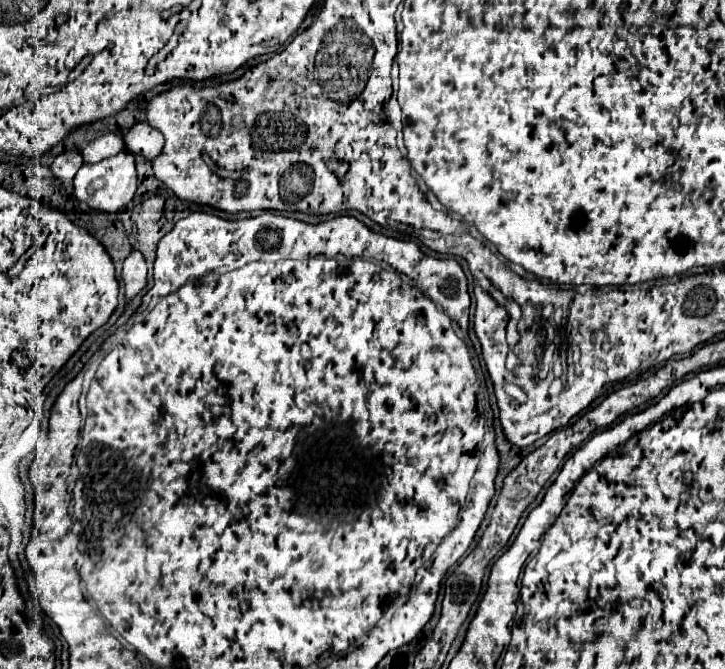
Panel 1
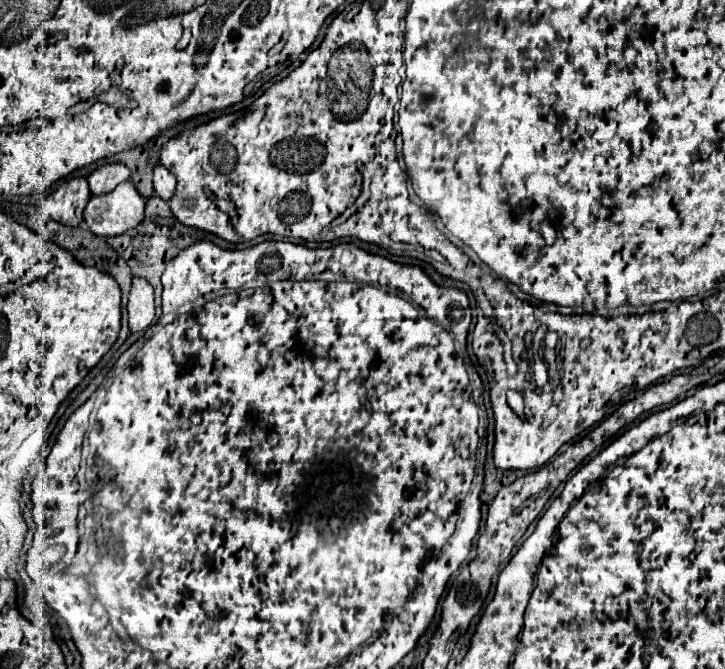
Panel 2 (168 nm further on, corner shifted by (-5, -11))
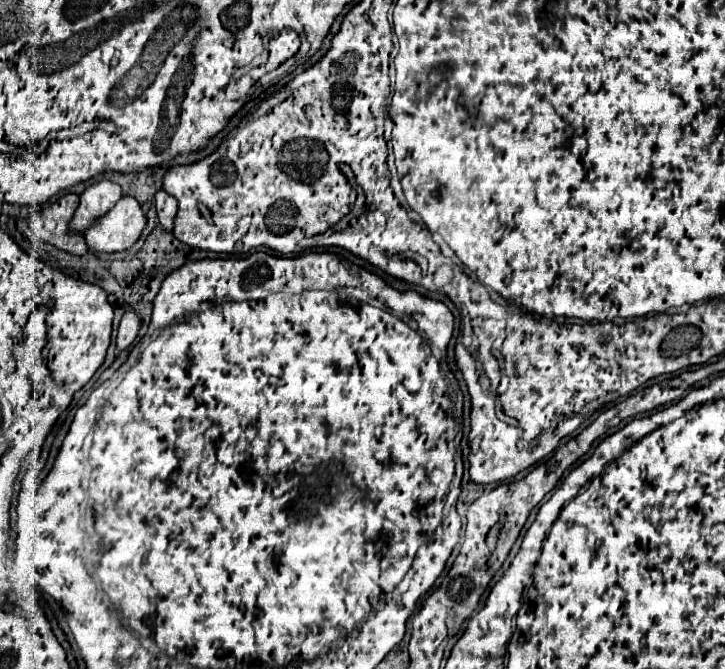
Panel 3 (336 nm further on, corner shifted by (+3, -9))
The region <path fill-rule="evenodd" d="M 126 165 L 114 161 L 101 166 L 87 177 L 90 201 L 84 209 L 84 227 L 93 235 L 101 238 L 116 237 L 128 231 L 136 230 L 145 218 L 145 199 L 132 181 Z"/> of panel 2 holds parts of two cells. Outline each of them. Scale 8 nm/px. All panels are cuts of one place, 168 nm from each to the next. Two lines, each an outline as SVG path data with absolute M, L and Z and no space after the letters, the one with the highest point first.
M114 161L101 166L87 177L91 196L108 194L114 191L120 183L129 180L130 171L126 165Z
M130 180L108 194L91 196L84 209L84 227L101 238L136 230L145 218L145 199Z

